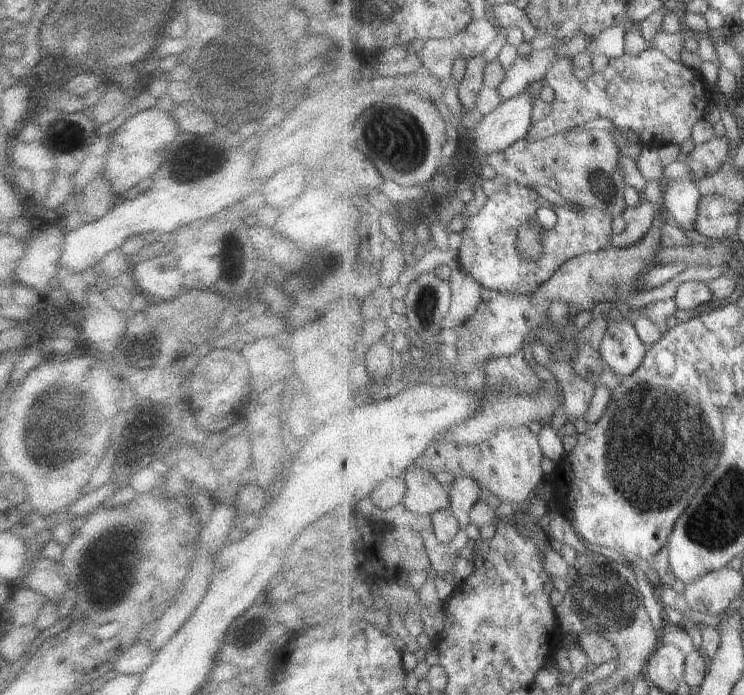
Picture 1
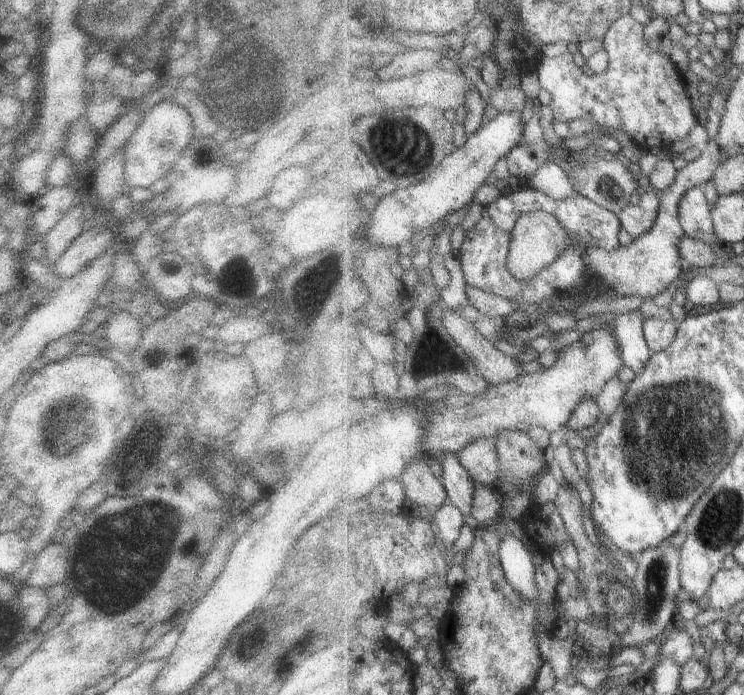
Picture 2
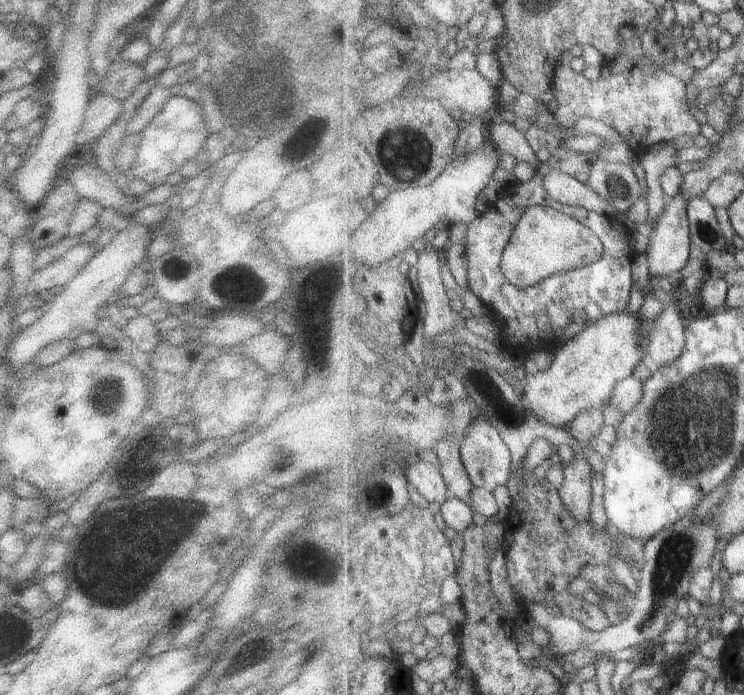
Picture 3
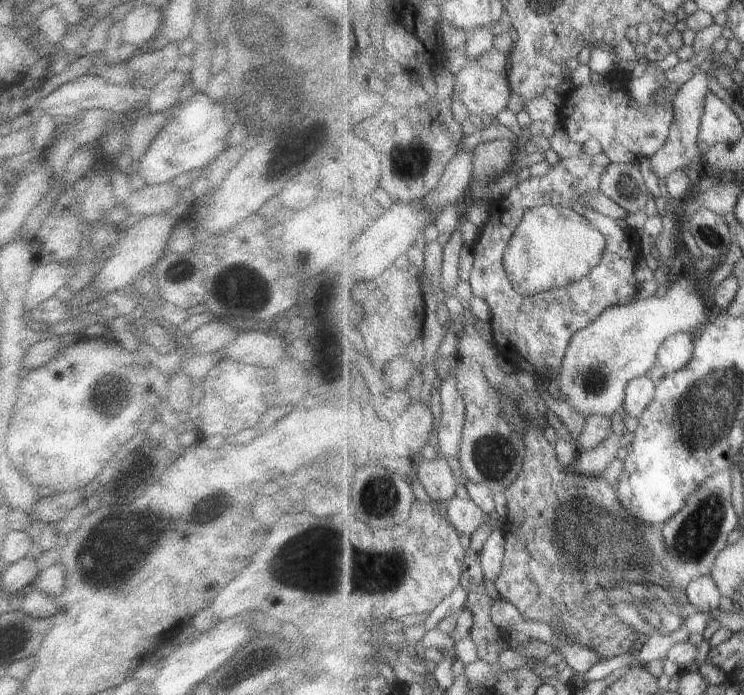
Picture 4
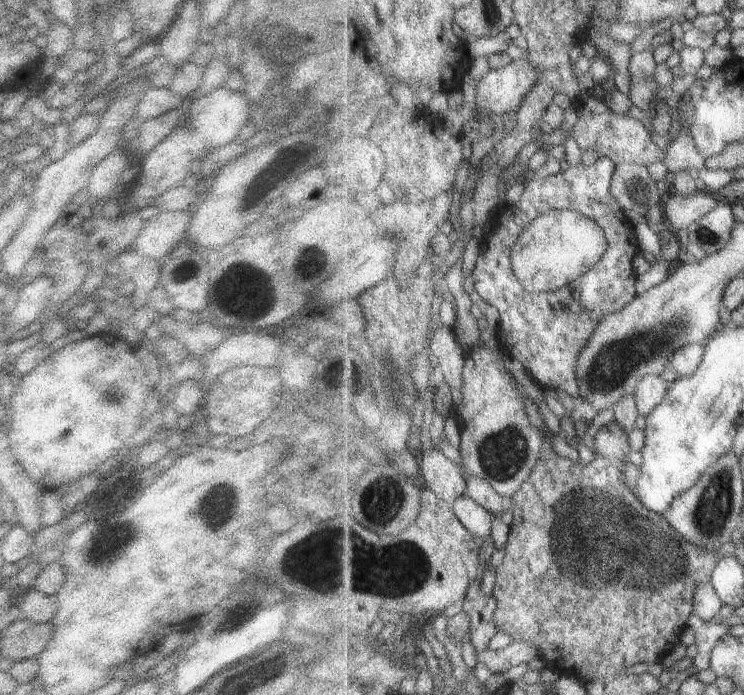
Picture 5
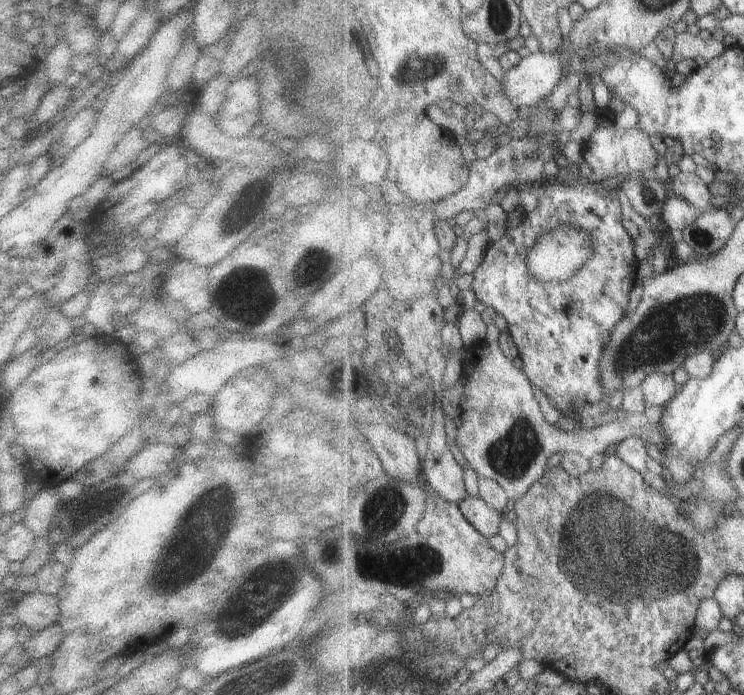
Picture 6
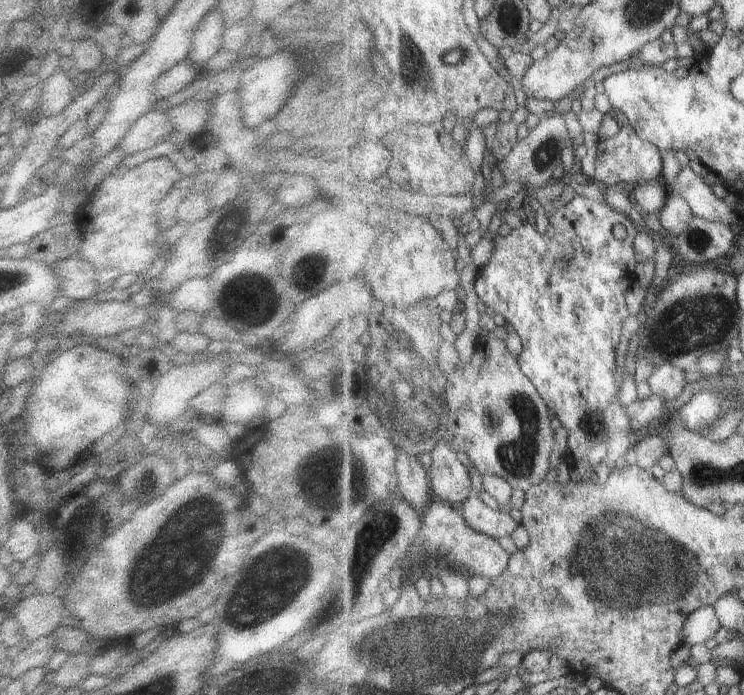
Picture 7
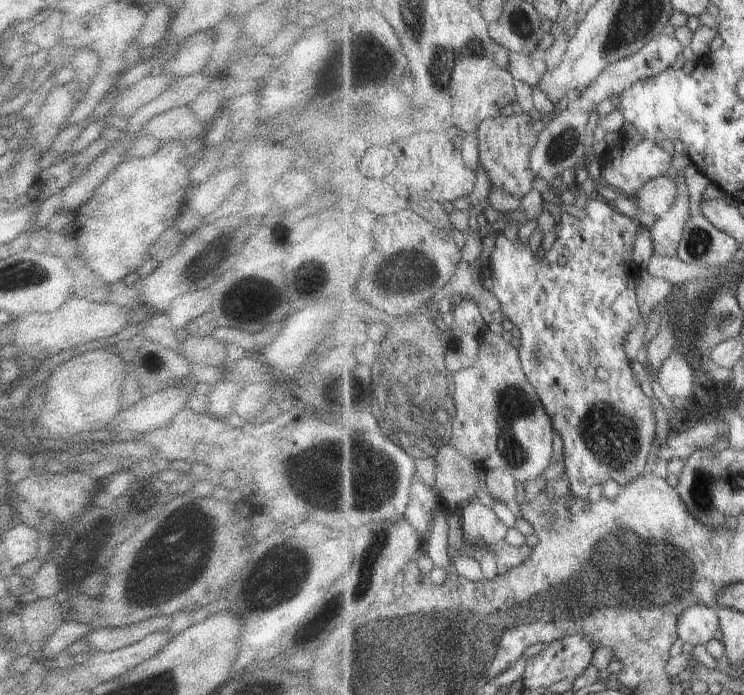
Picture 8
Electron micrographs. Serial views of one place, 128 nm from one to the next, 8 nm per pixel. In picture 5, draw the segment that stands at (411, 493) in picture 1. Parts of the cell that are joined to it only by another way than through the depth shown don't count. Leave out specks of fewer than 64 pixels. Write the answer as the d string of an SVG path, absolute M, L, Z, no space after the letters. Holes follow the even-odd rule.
M426 441L421 460L421 479L426 488L446 501L453 504L465 495L469 478L462 466L449 460L445 454L437 451L437 446Z

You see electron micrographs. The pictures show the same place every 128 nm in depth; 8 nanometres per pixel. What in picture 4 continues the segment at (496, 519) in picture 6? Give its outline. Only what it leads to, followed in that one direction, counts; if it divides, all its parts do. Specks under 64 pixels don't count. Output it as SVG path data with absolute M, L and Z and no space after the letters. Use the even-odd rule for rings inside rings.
M464 493L456 495L446 505L446 518L461 535L472 536L484 524L485 512Z

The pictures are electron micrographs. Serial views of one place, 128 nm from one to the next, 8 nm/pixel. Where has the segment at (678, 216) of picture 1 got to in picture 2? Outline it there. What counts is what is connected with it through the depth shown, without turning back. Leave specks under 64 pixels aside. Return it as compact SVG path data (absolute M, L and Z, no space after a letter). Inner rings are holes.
M704 187L691 189L679 202L679 220L686 236L701 240L705 244L719 243L715 224L711 216L709 200L705 198Z

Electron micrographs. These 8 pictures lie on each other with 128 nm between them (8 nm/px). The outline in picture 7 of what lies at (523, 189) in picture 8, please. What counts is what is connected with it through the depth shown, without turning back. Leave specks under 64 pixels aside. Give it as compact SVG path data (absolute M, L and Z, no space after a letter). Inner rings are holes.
M495 121L486 126L482 132L486 138L486 149L497 161L507 157L519 141L517 124L513 121L508 123Z

